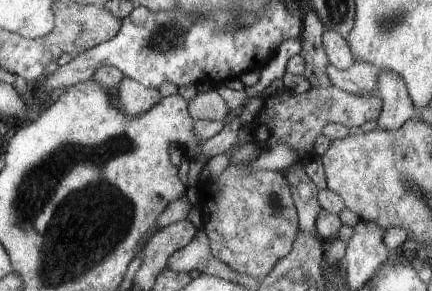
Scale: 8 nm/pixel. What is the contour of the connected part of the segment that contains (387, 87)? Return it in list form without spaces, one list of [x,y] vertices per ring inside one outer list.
[[[379,70],[377,76],[377,94],[383,102],[381,114],[377,116],[377,124],[381,130],[397,130],[407,120],[415,118],[415,106],[407,94],[407,86],[397,72]]]

